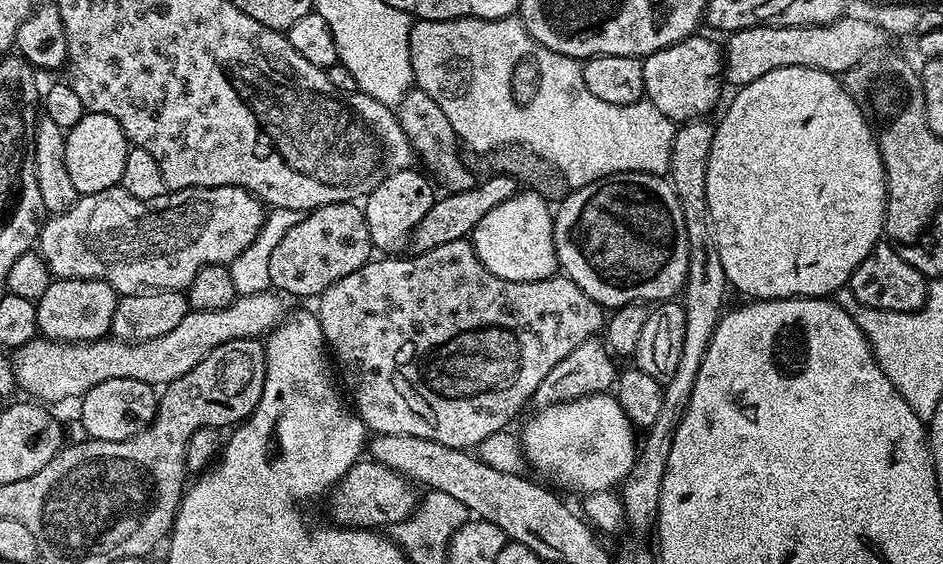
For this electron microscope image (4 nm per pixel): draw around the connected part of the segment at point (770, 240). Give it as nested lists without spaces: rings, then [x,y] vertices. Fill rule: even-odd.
[[[798,66],[770,70],[770,74],[762,74],[762,78],[737,87],[735,92],[736,97],[729,102],[720,125],[715,125],[706,166],[706,206],[710,206],[718,258],[722,258],[722,270],[726,270],[729,285],[744,295],[741,297],[752,300],[789,300],[795,296],[831,297],[851,281],[852,271],[863,262],[866,254],[870,254],[870,250],[874,250],[876,244],[881,243],[884,236],[888,179],[884,177],[884,163],[876,145],[876,134],[843,83],[830,72]]]

